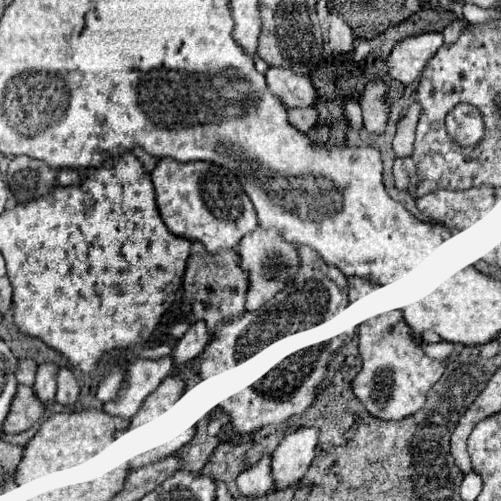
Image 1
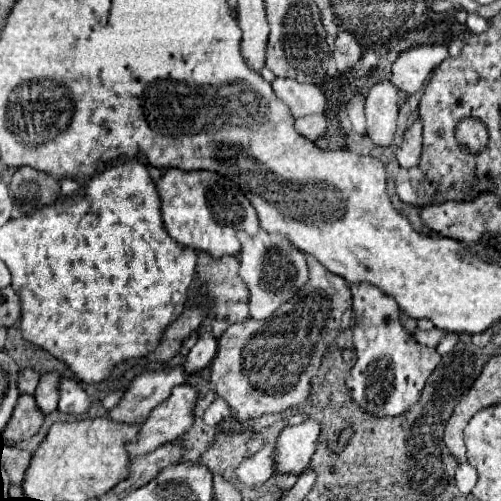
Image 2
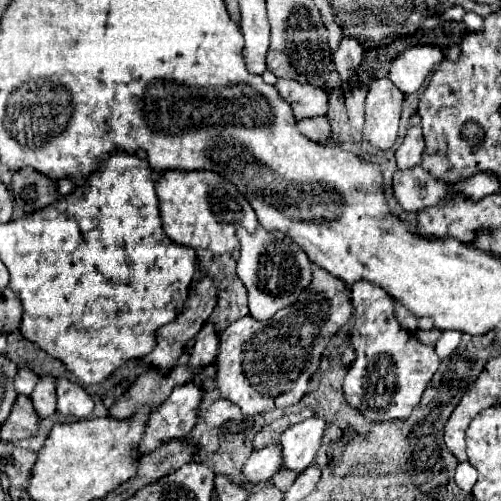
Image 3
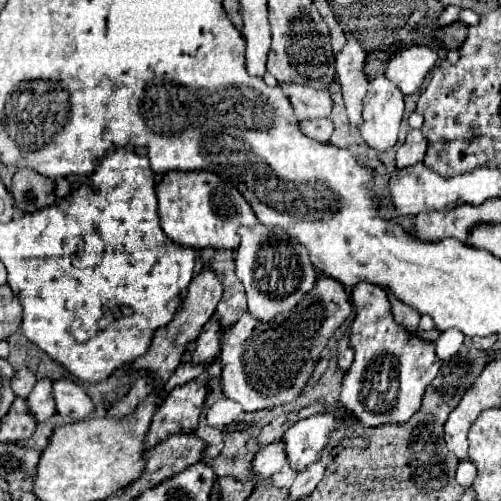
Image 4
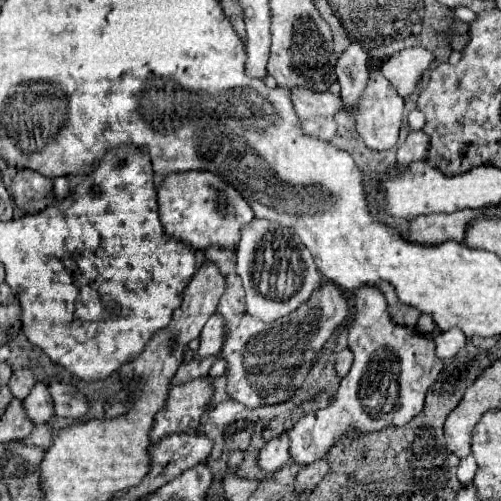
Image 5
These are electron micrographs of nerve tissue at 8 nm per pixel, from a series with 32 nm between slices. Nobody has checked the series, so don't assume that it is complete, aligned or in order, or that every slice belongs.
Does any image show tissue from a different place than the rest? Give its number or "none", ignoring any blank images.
none

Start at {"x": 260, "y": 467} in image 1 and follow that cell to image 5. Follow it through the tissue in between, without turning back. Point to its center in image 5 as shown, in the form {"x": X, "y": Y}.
{"x": 275, "y": 456}

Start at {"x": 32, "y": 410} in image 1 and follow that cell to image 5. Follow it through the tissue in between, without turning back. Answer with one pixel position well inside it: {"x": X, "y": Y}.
{"x": 15, "y": 426}

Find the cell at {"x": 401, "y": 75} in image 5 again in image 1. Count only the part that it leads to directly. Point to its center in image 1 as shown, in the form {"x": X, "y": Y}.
{"x": 407, "y": 63}

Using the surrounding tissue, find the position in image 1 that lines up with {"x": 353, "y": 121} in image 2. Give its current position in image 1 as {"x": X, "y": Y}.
{"x": 349, "y": 114}

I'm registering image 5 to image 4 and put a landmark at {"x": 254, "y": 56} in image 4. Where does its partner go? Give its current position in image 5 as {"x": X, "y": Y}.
{"x": 254, "y": 56}

